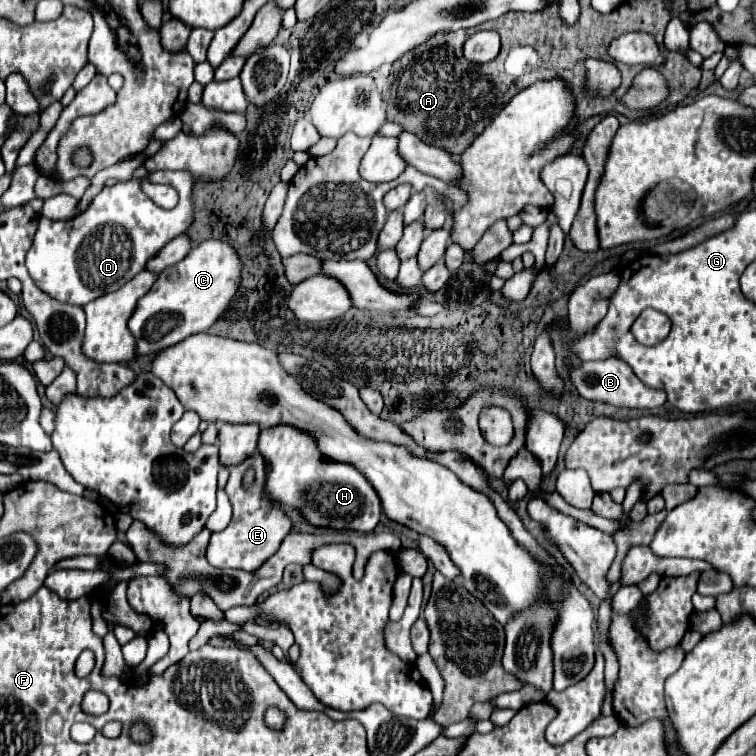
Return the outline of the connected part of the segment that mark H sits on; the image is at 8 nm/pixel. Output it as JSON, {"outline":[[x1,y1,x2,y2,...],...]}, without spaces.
{"outline":[[288,425,264,429,258,439,258,453,266,461,266,497,284,507,298,509,314,527,370,533,378,525,382,507,366,477,352,465,322,459,316,441,308,433]]}

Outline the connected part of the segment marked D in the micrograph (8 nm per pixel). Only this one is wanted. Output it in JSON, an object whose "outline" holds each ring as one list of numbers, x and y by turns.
{"outline":[[158,171,150,175,152,183,166,183,178,191,178,205,174,209,162,209,158,207,152,199,148,199,142,189,140,181,132,179,126,183,118,183,114,187,104,187,102,193,92,201,90,209,84,211,82,215,76,215,74,219,68,221,50,221,46,217,40,219,32,249,26,253,26,267,30,277,34,279,36,287,44,291,46,295,54,297,60,303,70,303,70,305,86,305,110,291,120,289,124,283,128,283,134,275,138,275,150,257,158,253,168,241,172,241,176,235,184,233,190,223,192,223,192,175,186,171]]}

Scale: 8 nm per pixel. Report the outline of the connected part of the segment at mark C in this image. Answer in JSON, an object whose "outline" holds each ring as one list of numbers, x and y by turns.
{"outline":[[212,239,190,249,190,253,182,261,178,261,170,269,164,269,158,275,152,289,144,297,140,297,132,317,128,321,130,333,134,333,134,341,136,341,136,355,160,353,162,349,168,349,168,347,184,341,190,335,204,333,210,325,214,325,214,321,226,311,232,297,238,293,240,271,242,271,242,261,240,261,238,253,234,251,234,247,224,241,212,241]]}

